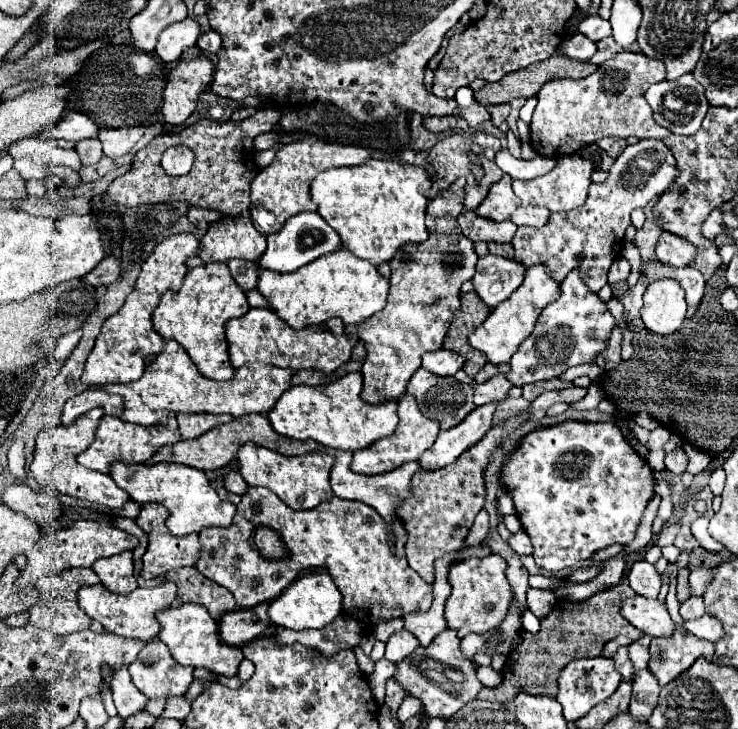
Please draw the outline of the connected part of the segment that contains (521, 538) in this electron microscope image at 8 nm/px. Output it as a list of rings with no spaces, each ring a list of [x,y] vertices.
[[[521,529],[521,531],[517,531],[515,535],[511,535],[511,539],[507,541],[519,555],[529,555],[529,553],[533,553],[533,547],[531,547],[531,541],[529,541],[529,537],[527,537],[527,533]]]

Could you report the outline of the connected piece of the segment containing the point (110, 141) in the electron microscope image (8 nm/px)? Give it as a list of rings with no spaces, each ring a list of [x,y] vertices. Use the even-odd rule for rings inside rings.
[[[121,127],[121,129],[101,129],[99,139],[103,143],[103,155],[115,159],[133,149],[133,145],[141,139],[143,127]]]

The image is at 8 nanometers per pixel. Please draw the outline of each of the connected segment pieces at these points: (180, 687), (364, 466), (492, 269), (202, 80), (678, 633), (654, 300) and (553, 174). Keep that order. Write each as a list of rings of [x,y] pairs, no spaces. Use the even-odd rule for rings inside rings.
[[[163,641],[147,643],[135,663],[129,665],[135,687],[147,697],[185,695],[193,683],[193,667],[179,665]]]
[[[403,395],[399,399],[397,413],[399,413],[399,425],[397,425],[397,429],[395,429],[393,435],[383,437],[381,441],[375,441],[373,445],[369,445],[369,449],[359,449],[357,453],[353,453],[351,469],[355,473],[361,473],[361,475],[379,475],[379,473],[393,471],[393,469],[401,467],[407,461],[419,459],[421,453],[427,451],[435,443],[435,439],[439,435],[439,423],[433,421],[433,419],[427,419],[419,411],[419,407],[417,407],[417,403],[415,403],[415,399],[411,395]]]
[[[485,255],[477,261],[477,273],[473,277],[475,293],[489,305],[497,307],[523,283],[527,265],[499,255]]]
[[[197,57],[193,61],[179,61],[167,77],[167,87],[163,93],[163,117],[165,123],[179,125],[193,111],[201,91],[205,91],[213,79],[213,63],[207,57]]]
[[[677,627],[671,637],[657,637],[651,641],[649,669],[661,685],[667,685],[685,669],[689,669],[699,657],[713,661],[715,645],[693,637],[683,627]]]
[[[661,279],[647,285],[641,319],[653,333],[675,333],[685,321],[685,291],[675,279]]]
[[[569,155],[559,159],[555,169],[551,169],[547,175],[541,175],[533,181],[515,181],[515,191],[521,199],[531,201],[533,205],[547,207],[549,211],[569,211],[585,203],[587,189],[591,185],[591,173],[593,173],[593,163],[589,159],[583,159],[579,155]]]

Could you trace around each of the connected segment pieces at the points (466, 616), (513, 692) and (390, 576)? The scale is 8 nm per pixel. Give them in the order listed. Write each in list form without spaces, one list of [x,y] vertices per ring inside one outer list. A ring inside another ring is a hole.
[[[495,553],[483,559],[469,557],[451,565],[449,583],[453,591],[445,605],[445,619],[449,629],[457,631],[459,637],[465,637],[469,633],[487,633],[501,625],[513,601],[513,591],[505,577],[505,569],[507,561]]]
[[[623,579],[623,583],[619,583],[617,587],[605,589],[585,601],[567,601],[567,599],[557,601],[555,609],[551,609],[551,613],[541,619],[541,631],[535,635],[525,631],[521,635],[521,643],[509,653],[501,685],[495,689],[481,689],[477,699],[507,703],[515,699],[519,693],[555,697],[557,677],[569,661],[581,655],[583,657],[601,655],[603,645],[619,635],[631,639],[639,639],[643,635],[637,627],[629,625],[625,617],[621,617],[621,601],[625,601],[625,597],[635,597],[635,595],[637,593],[633,593],[627,579]]]
[[[249,487],[247,493],[243,495],[241,503],[237,505],[235,519],[229,527],[225,529],[215,529],[215,527],[205,527],[199,531],[199,539],[203,543],[201,557],[197,561],[197,569],[211,581],[223,585],[233,593],[233,597],[279,597],[283,589],[289,587],[289,569],[295,569],[293,573],[307,571],[307,569],[325,569],[333,577],[337,589],[343,595],[343,611],[349,613],[351,617],[357,617],[359,621],[369,621],[369,627],[373,629],[377,621],[381,619],[395,619],[403,617],[413,611],[427,611],[433,601],[433,587],[421,579],[413,569],[409,569],[405,551],[407,533],[405,533],[402,522],[394,523],[395,547],[387,545],[387,525],[381,521],[381,515],[375,513],[373,507],[361,505],[357,501],[341,501],[339,497],[333,497],[327,503],[317,505],[313,511],[293,511],[285,501],[281,501],[273,491],[265,487]],[[257,527],[271,527],[273,531],[279,533],[283,539],[287,551],[291,557],[283,561],[267,561],[255,541],[253,533]]]

